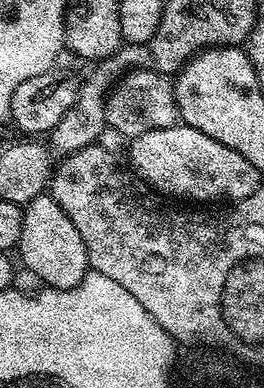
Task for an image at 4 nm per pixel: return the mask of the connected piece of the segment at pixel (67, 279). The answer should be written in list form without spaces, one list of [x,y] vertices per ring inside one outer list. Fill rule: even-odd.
[[[50,194],[33,198],[23,208],[23,226],[21,238],[17,245],[17,253],[23,259],[23,264],[42,283],[49,288],[69,290],[81,282],[89,271],[87,263],[87,247],[81,242],[81,233],[69,214],[57,206]]]

